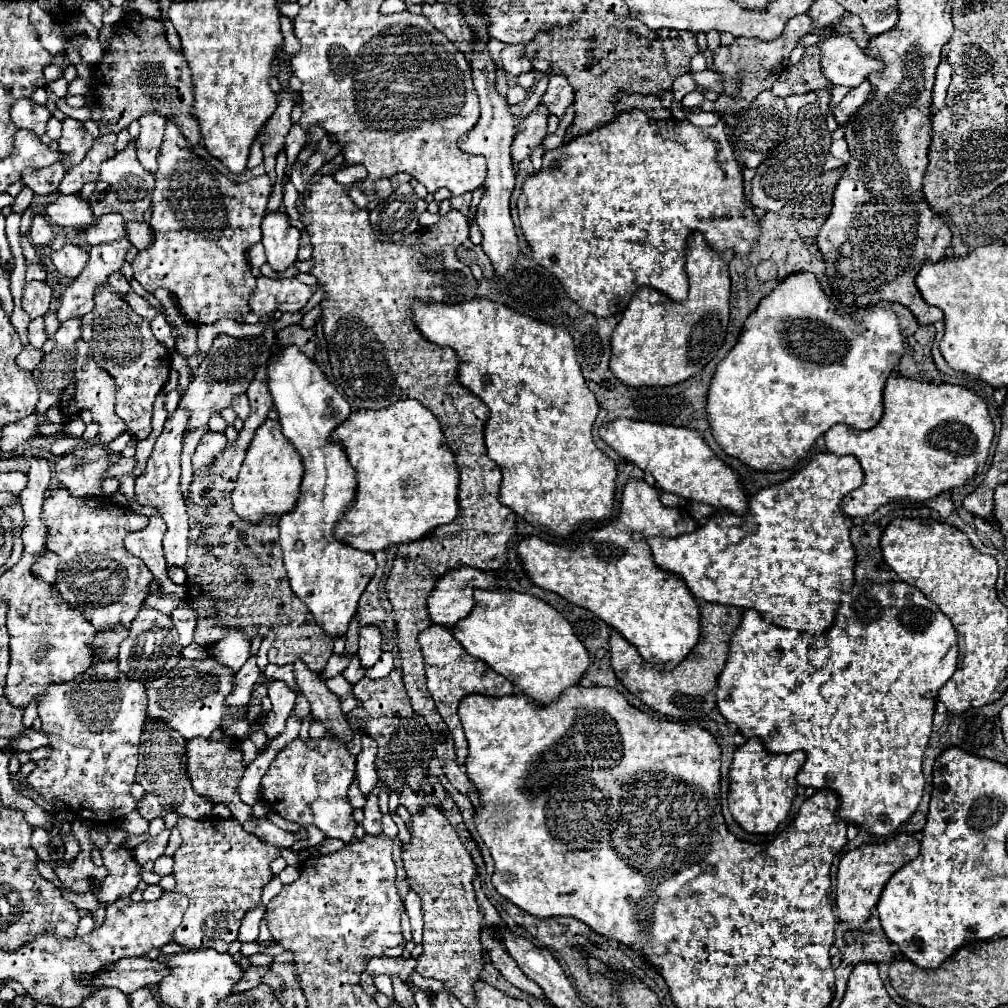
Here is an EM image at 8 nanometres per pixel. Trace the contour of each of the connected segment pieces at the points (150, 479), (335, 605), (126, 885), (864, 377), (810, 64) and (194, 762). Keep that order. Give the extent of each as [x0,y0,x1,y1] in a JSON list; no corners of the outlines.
[[135,408,191,566],[265,328,377,638],[95,834,139,908],[707,272,905,472],[771,46,833,98],[187,736,255,832]]

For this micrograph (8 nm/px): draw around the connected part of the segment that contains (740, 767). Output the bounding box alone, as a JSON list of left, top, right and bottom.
[729,740,807,834]

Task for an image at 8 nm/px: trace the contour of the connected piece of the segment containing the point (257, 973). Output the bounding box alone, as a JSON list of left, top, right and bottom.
[231,966,269,992]

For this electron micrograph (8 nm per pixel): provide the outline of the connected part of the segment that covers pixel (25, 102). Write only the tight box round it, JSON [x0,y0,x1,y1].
[11,98,51,136]

